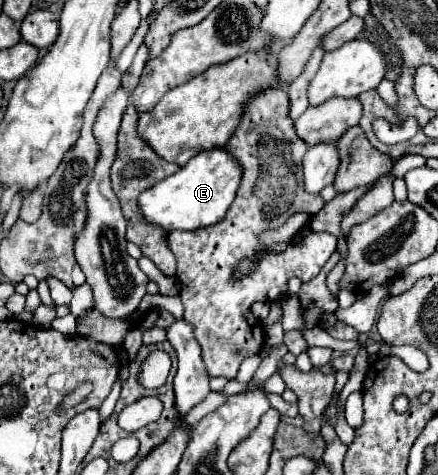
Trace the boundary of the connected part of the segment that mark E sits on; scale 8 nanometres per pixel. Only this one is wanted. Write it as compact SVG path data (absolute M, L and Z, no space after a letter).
M214 146L210 150L202 150L176 174L164 178L162 182L146 190L138 198L138 204L146 222L158 224L168 232L176 228L198 230L212 226L224 218L240 186L240 180L242 180L242 166L238 164L238 160L226 148Z

